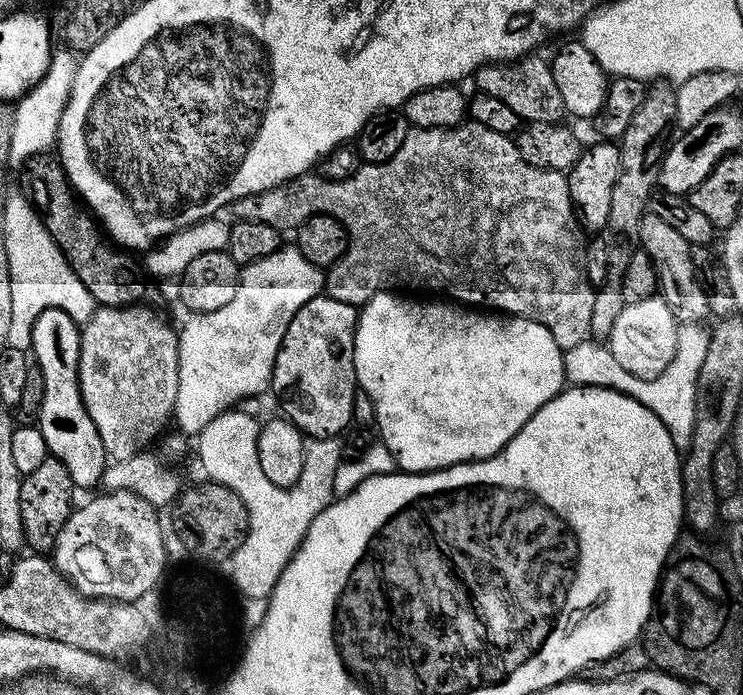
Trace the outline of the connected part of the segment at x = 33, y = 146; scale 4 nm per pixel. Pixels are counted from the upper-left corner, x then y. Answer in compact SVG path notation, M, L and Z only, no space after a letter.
M57 51L51 62L48 63L46 74L35 88L24 93L13 109L12 125L10 127L8 165L11 169L18 170L31 156L47 153L56 143L56 131L60 125L60 115L74 82L77 57L71 51Z

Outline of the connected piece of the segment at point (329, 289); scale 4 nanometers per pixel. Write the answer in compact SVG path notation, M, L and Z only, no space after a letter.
M465 122L457 124L454 128L409 127L406 142L402 142L398 154L394 154L394 158L390 158L384 164L361 163L360 169L345 180L327 180L318 174L295 176L293 180L287 180L284 184L274 186L265 192L238 198L228 205L226 212L227 215L232 215L233 221L266 222L266 226L274 226L281 230L287 230L287 228L295 230L302 222L306 222L306 218L314 214L330 214L338 218L338 222L346 226L348 249L346 254L342 254L340 261L326 272L326 295L330 298L338 298L338 302L362 306L370 298L374 298L374 294L391 292L399 289L398 286L401 284L404 288L421 288L424 291L421 293L424 294L439 294L461 306L471 306L477 310L495 310L497 313L509 316L524 316L528 320L546 326L546 330L550 330L554 342L558 342L562 350L578 346L590 337L590 314L594 310L596 288L588 281L588 275L584 269L585 249L582 244L580 248L579 238L572 233L574 230L577 231L578 224L573 219L572 203L568 197L567 175L563 172L551 172L545 168L530 166L518 154L516 142L512 136L498 134L498 130L486 130L486 126L481 124Z

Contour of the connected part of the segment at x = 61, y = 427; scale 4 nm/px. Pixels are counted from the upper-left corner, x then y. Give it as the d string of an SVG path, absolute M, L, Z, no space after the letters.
M45 308L40 312L33 324L31 355L34 357L35 367L42 370L44 379L44 397L38 417L38 427L42 438L46 438L49 453L70 470L70 478L77 489L92 488L101 483L104 469L110 463L110 457L104 451L102 438L98 438L98 430L94 422L90 422L90 414L84 405L80 393L80 330L81 325L71 320L70 314L64 313L61 308Z

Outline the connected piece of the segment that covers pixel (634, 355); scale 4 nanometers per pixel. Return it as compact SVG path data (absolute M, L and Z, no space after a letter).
M657 294L642 302L625 304L622 314L614 321L614 330L610 330L606 346L614 354L614 362L622 366L634 378L653 380L670 366L676 349L676 315L666 306L664 297Z

